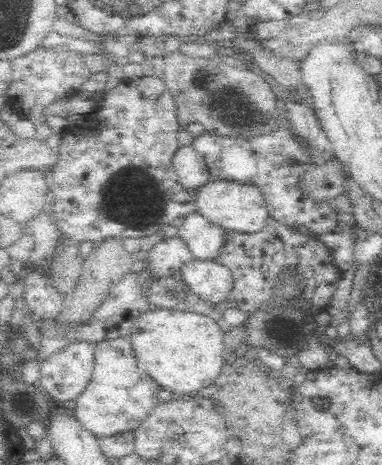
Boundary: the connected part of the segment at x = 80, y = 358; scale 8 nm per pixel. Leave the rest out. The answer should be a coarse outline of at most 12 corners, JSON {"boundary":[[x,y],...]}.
{"boundary":[[76,341],[40,366],[53,404],[74,400],[91,380],[95,346]]}

